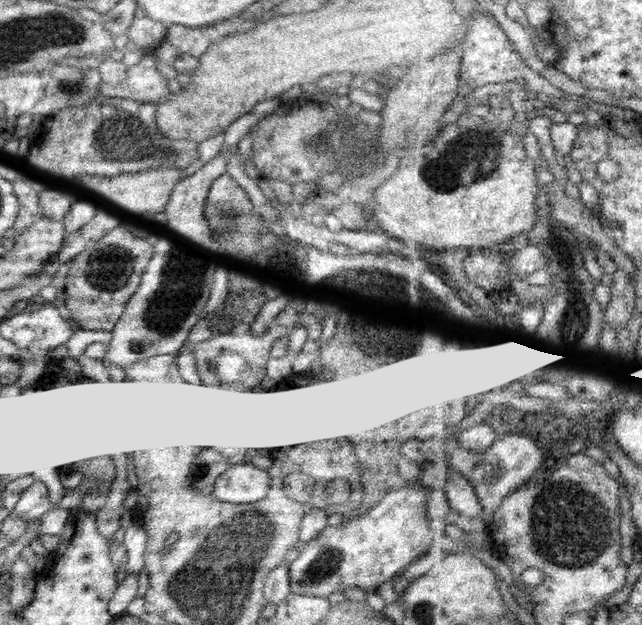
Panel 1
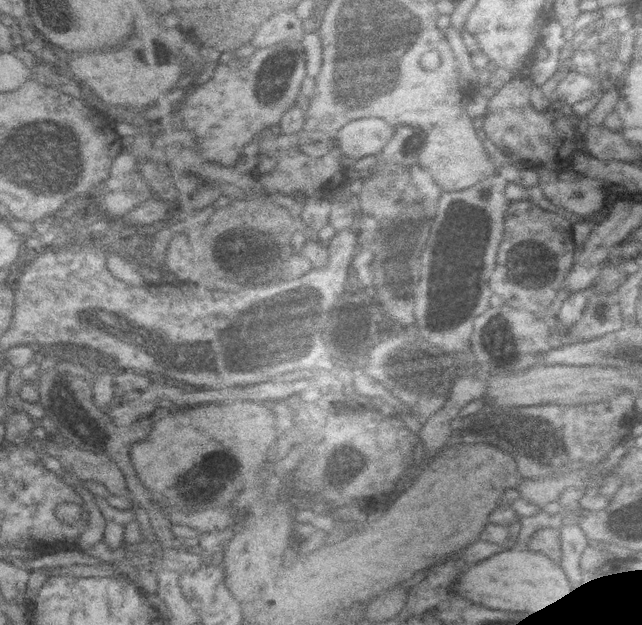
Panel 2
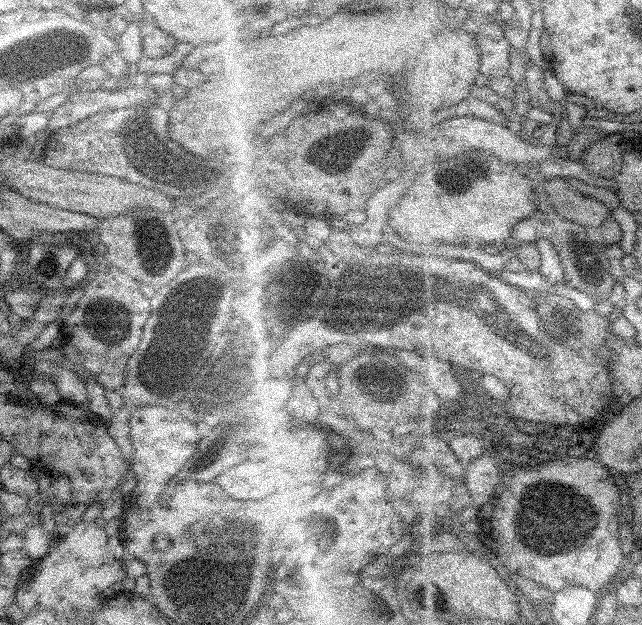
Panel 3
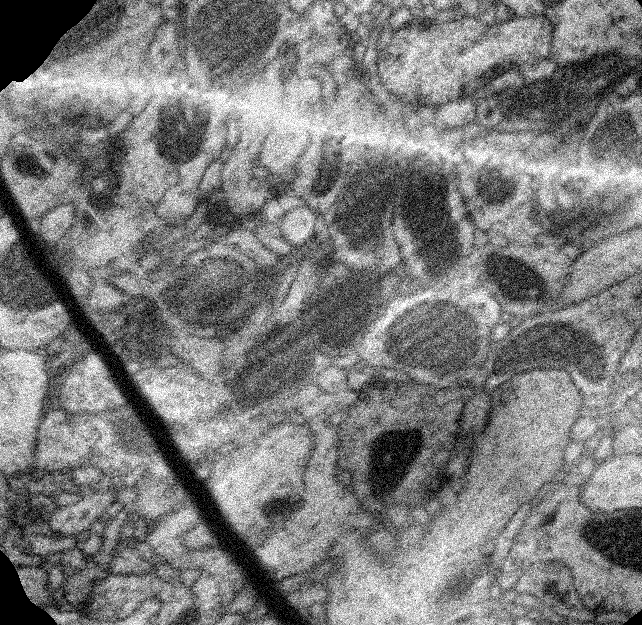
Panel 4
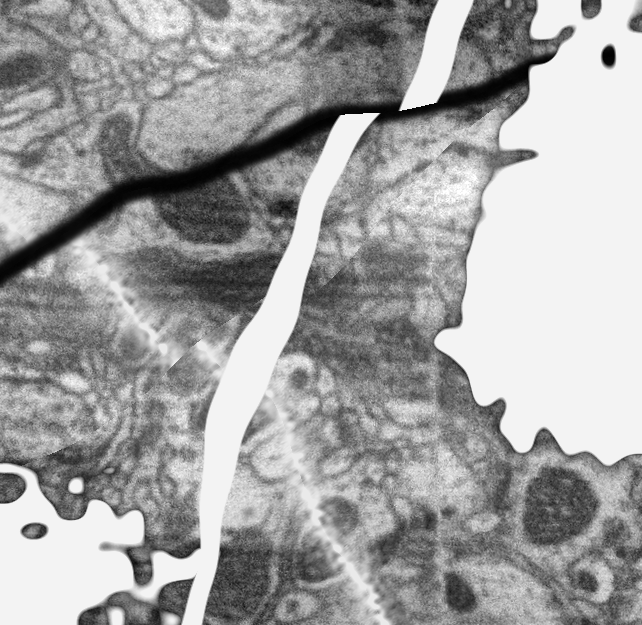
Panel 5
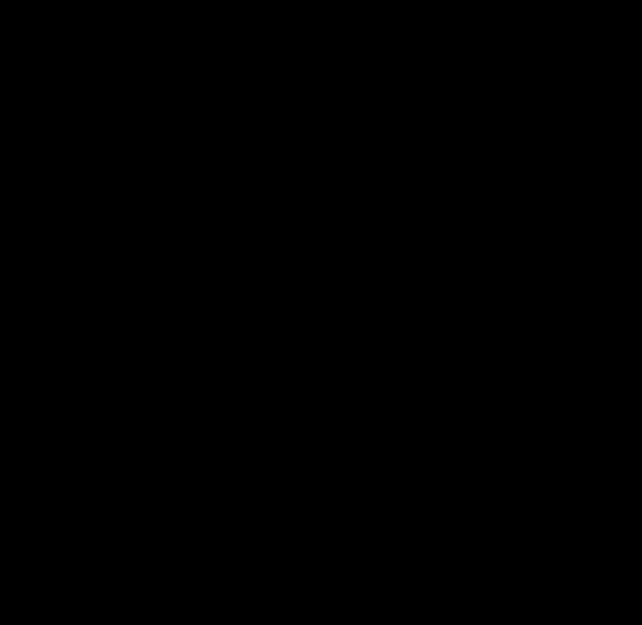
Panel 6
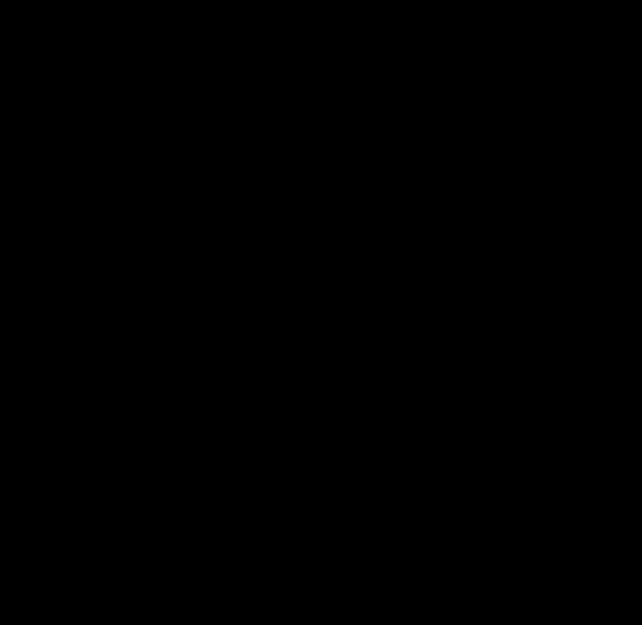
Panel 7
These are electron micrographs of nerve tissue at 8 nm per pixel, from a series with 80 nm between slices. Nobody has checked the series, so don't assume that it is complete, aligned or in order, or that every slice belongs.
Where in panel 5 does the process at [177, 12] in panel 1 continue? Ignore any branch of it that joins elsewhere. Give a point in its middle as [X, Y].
[153, 13]

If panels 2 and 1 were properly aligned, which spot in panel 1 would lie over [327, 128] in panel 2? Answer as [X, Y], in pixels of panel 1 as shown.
[283, 500]

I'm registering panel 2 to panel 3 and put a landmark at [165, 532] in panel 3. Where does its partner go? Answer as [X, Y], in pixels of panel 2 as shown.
[427, 71]

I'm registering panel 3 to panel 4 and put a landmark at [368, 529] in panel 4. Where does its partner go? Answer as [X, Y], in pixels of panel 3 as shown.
[404, 110]

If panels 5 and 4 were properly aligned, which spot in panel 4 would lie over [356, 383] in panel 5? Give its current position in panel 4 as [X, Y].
[237, 257]

